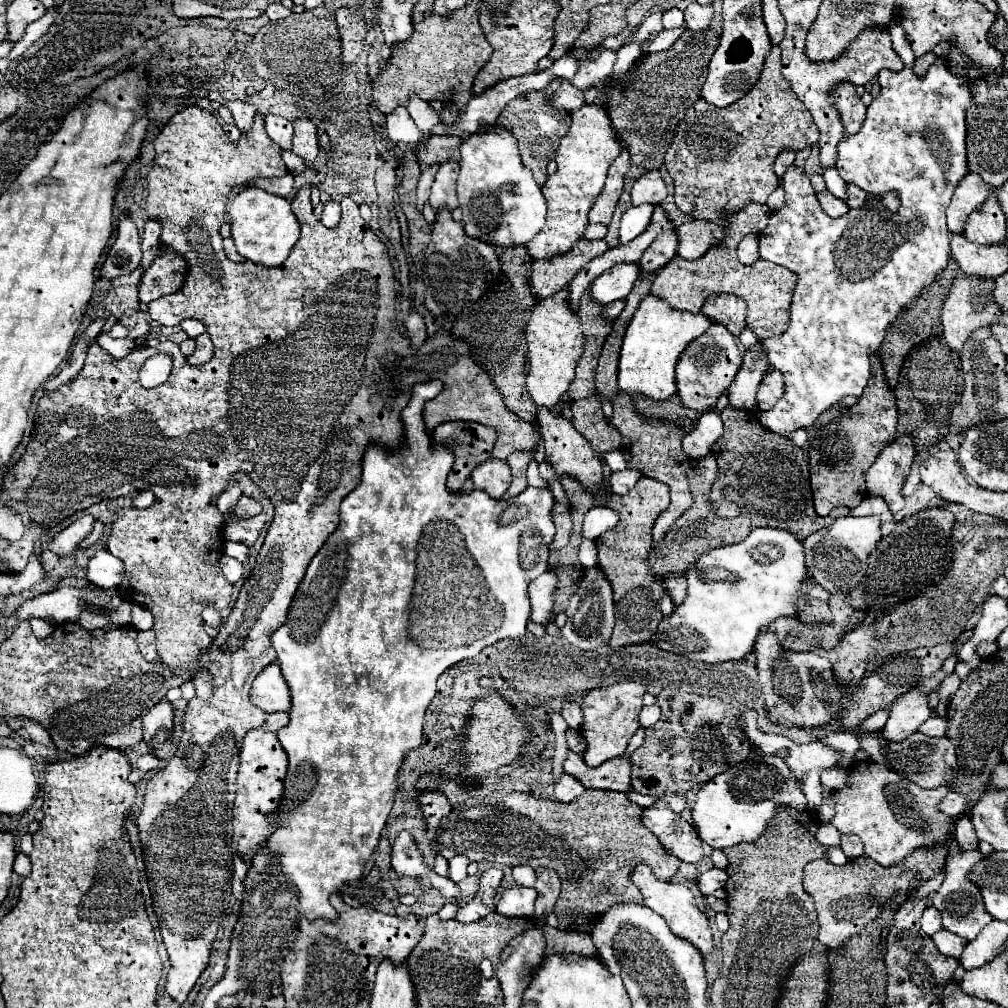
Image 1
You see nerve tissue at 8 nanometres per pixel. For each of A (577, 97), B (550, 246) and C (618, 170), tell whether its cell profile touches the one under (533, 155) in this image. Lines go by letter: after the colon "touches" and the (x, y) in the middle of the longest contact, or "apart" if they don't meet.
A: touches (553, 104)
B: touches (563, 136)
C: apart

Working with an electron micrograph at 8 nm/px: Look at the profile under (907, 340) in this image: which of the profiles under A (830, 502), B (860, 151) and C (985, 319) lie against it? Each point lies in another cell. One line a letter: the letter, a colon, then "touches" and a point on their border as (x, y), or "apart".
A: touches (883, 374)
B: touches (912, 303)
C: touches (943, 304)

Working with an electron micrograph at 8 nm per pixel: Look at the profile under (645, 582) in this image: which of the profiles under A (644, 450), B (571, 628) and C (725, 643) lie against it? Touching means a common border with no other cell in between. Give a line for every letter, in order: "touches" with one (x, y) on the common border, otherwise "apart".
A: touches (667, 506)
B: touches (612, 600)
C: touches (656, 629)

